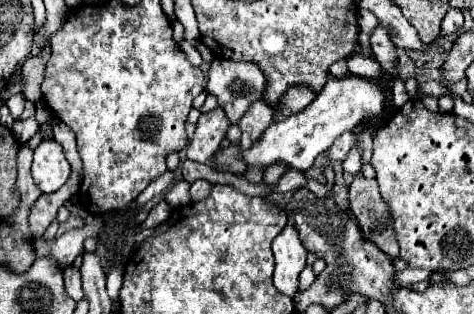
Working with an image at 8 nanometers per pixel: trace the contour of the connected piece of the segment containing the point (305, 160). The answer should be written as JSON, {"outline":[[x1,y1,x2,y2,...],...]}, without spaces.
{"outline":[[330,76,324,90,314,98,312,104,308,104,302,112,292,114,282,122,270,124,262,140,254,144,250,150,242,152,244,160,250,168,266,168,276,160,284,160,288,162,288,166,304,172,312,166,318,154,322,154,332,146,332,142,340,134,354,132,370,116,380,116,384,110,384,100,386,100,384,84,380,82,372,82,360,76,346,76,346,78]]}

